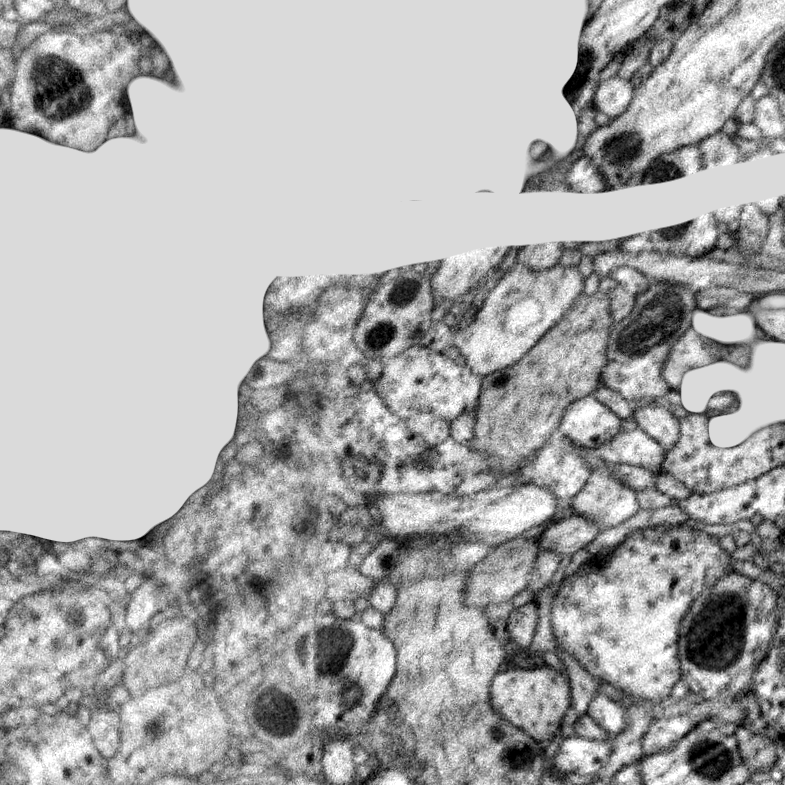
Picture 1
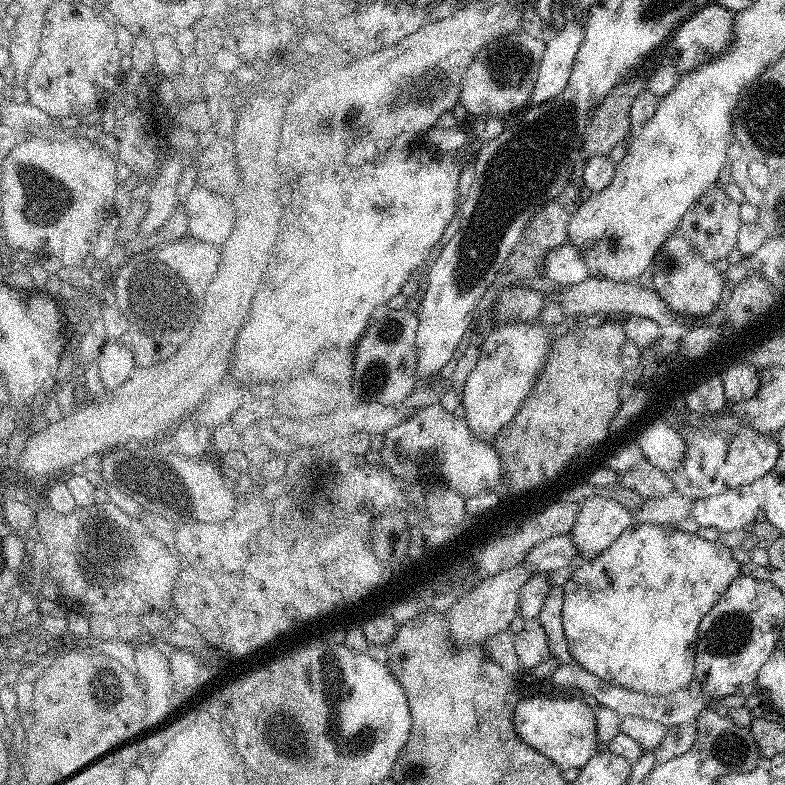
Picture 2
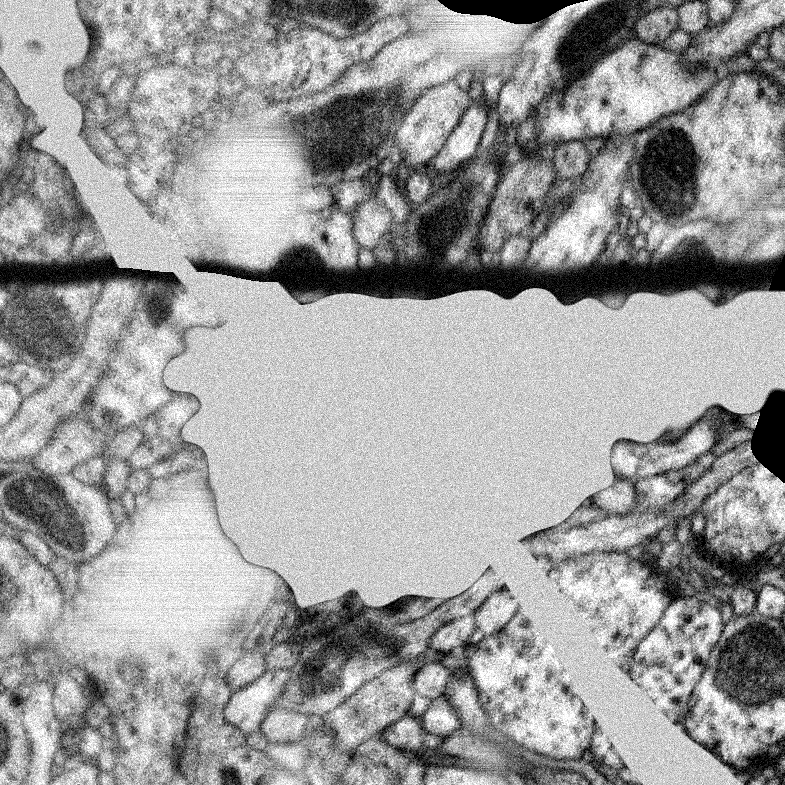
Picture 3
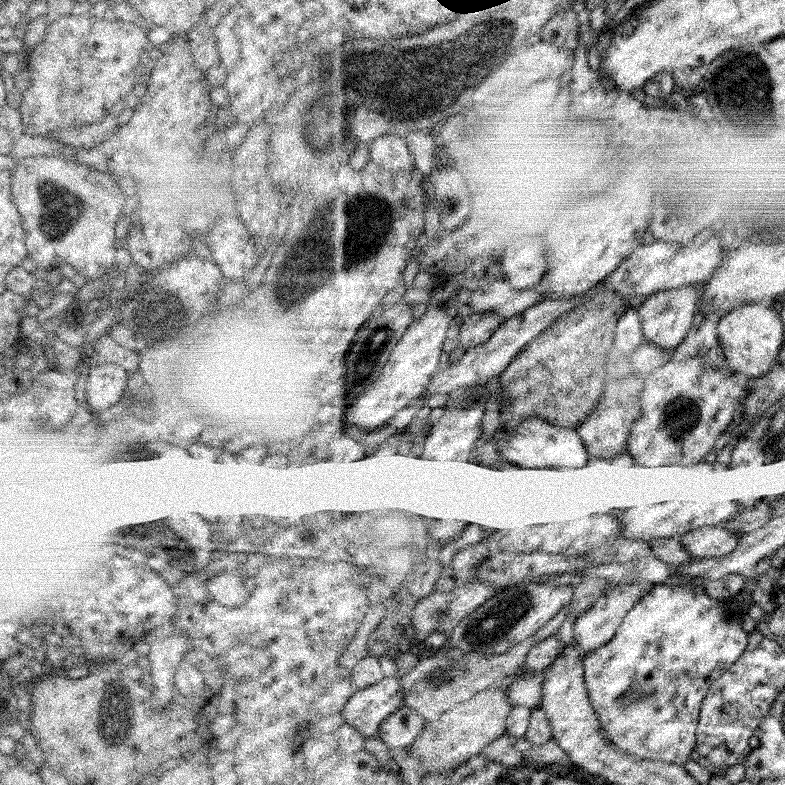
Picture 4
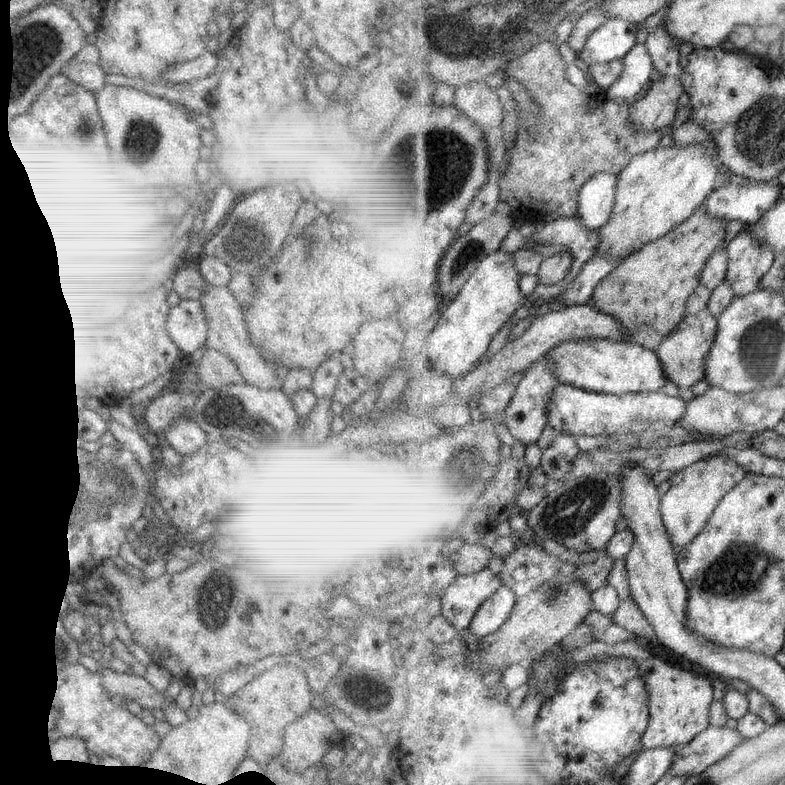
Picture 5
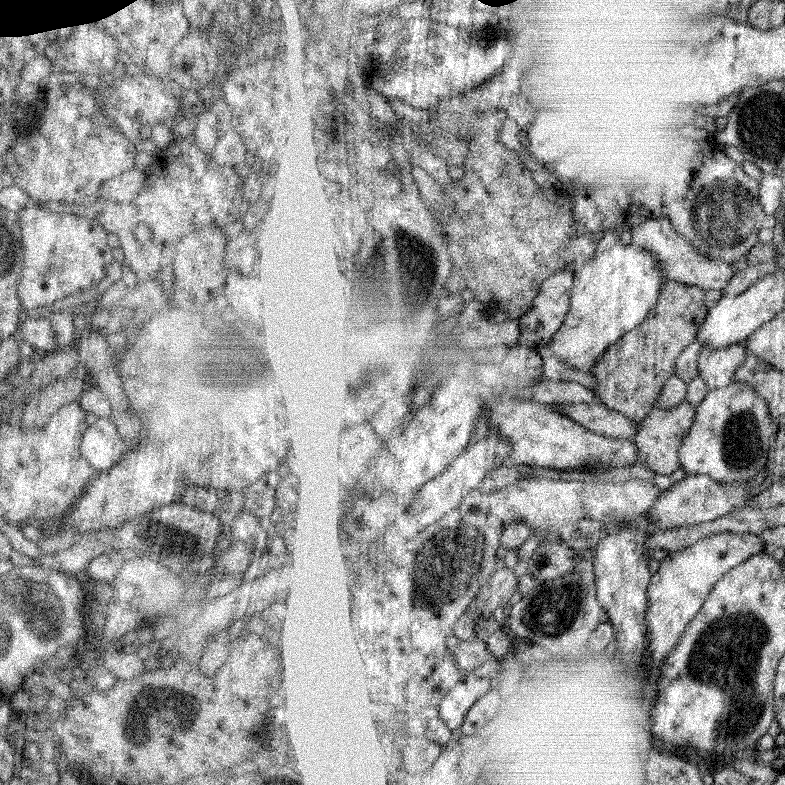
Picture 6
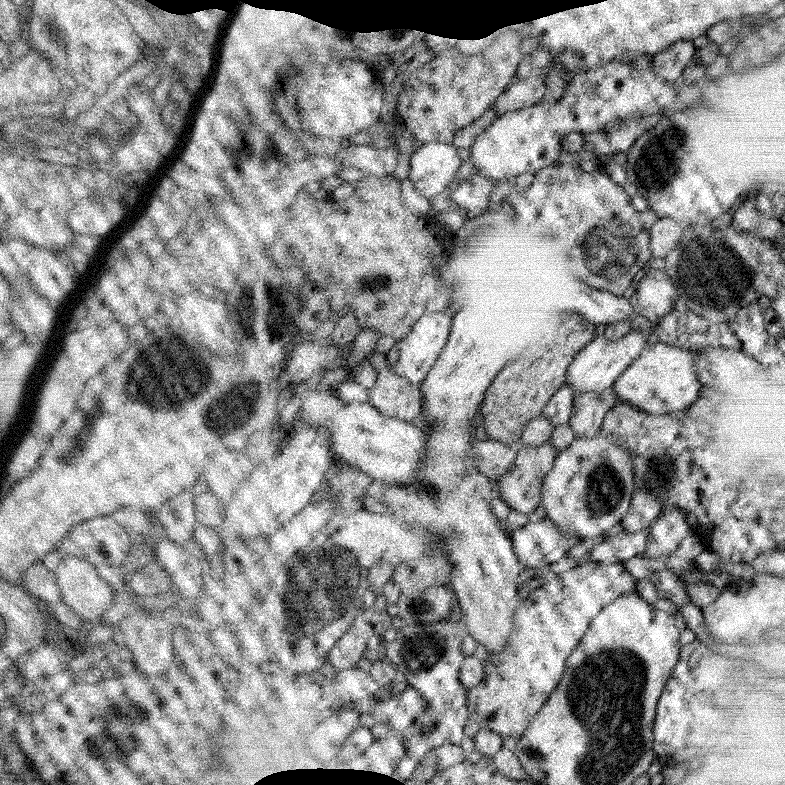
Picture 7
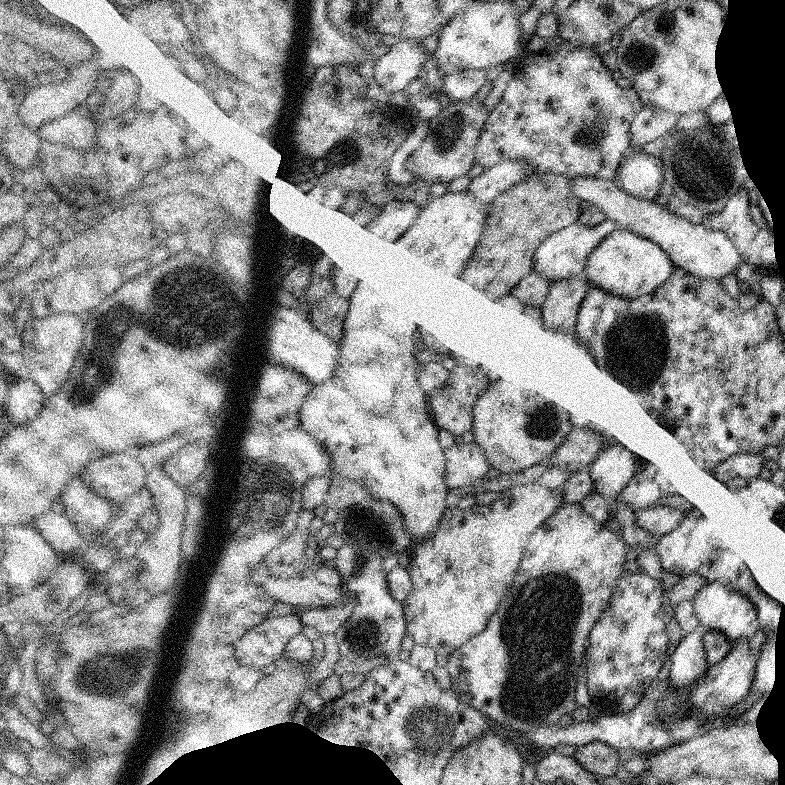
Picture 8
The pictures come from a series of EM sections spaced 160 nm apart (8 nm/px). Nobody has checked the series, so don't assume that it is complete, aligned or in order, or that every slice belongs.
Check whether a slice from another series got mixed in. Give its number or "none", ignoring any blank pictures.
none

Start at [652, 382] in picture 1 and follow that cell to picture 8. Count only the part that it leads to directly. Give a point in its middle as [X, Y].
[452, 406]

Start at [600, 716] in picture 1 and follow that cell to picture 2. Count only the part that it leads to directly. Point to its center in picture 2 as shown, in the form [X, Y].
[650, 735]

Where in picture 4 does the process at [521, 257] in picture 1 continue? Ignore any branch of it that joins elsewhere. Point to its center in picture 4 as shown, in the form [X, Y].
[476, 330]

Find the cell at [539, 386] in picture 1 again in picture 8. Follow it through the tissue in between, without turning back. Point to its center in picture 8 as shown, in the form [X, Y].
[524, 217]

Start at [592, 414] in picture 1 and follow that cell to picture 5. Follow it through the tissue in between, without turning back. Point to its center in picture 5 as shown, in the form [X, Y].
[603, 366]

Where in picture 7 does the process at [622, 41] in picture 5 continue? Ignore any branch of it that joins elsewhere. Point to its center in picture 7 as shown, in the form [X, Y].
[434, 166]

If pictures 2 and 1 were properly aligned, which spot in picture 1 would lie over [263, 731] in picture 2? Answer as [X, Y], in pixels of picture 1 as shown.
[251, 705]

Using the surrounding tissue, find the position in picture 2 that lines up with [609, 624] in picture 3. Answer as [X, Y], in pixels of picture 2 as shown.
[678, 594]

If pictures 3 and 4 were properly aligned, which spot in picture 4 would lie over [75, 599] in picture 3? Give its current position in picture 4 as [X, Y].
[185, 599]

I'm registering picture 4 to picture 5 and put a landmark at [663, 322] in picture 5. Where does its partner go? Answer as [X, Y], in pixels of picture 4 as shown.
[576, 397]

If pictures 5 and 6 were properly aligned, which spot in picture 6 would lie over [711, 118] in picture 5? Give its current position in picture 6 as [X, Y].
[669, 201]

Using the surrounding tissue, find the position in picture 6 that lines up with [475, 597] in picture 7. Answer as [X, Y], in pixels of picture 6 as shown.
[604, 567]

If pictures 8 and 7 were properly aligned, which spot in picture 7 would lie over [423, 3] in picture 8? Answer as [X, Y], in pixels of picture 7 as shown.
[442, 115]

